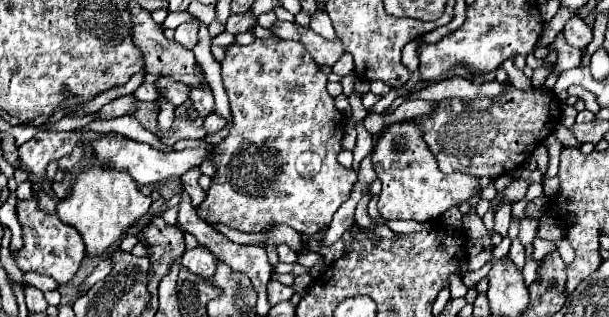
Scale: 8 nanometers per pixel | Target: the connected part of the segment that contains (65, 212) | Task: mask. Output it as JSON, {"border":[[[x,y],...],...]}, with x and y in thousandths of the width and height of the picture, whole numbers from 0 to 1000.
{"border":[[[151,495],[148,521],[138,521],[122,590],[118,590],[118,615],[108,628],[95,631],[80,577],[56,577],[53,584],[56,603],[74,603],[87,621],[92,640],[92,666],[95,685],[125,716],[141,767],[141,798],[148,811],[164,811],[171,798],[181,792],[181,779],[187,767],[194,767],[204,748],[204,729],[223,697],[230,691],[236,672],[243,672],[250,628],[243,615],[233,615],[227,596],[227,577],[213,558],[210,539],[190,539],[187,527],[161,508],[158,495]]]}

